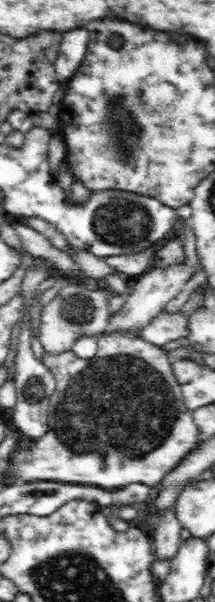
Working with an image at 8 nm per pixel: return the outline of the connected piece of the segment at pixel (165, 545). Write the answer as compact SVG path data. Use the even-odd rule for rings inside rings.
M167 509L158 515L159 521L152 541L157 559L171 560L179 548L181 542L184 541L184 531L181 523L175 515L175 509Z

